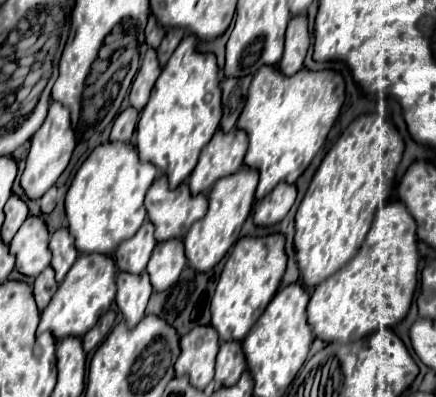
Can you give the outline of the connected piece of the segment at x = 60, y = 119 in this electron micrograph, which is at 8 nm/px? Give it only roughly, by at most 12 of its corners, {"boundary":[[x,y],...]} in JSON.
{"boundary":[[53,101],[31,139],[21,187],[41,199],[71,161],[69,111]]}

